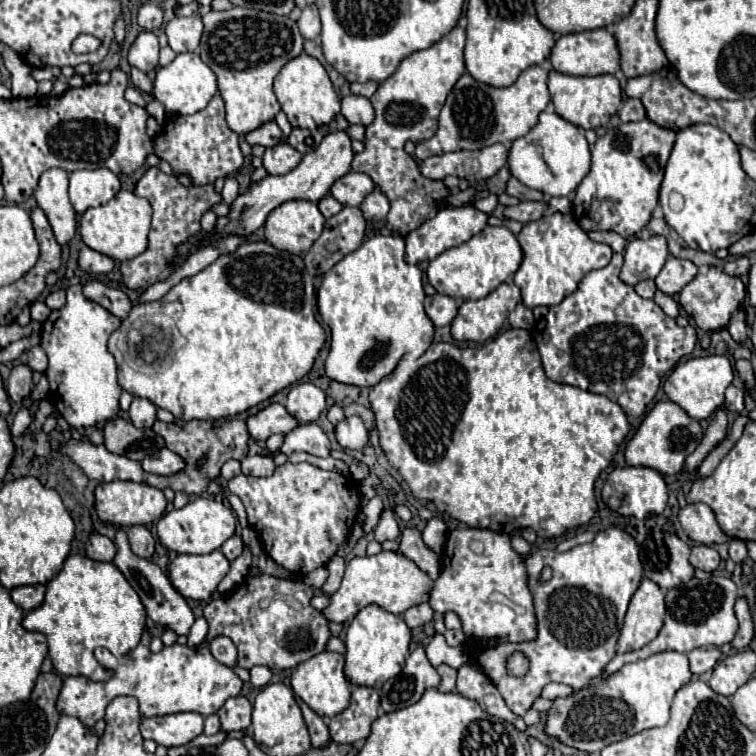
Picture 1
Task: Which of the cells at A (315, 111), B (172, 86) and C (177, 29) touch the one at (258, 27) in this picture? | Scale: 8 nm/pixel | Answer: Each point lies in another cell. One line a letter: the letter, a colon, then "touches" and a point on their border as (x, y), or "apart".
A: touches (275, 77)
B: touches (209, 69)
C: touches (201, 32)

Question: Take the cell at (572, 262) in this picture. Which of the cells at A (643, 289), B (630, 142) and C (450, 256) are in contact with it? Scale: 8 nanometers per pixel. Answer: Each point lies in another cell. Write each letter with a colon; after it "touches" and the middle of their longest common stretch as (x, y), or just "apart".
A: apart
B: touches (578, 223)
C: touches (521, 256)

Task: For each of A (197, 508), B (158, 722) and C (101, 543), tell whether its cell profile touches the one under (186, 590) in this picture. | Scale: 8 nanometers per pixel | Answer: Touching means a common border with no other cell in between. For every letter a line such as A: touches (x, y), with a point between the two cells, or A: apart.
A: touches (199, 554)
B: apart
C: apart

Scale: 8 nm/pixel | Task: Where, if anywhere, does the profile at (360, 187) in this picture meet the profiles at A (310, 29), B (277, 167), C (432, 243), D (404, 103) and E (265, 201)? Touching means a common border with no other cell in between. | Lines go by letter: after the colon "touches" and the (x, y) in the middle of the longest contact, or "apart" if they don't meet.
A: apart
B: apart
C: apart
D: touches (367, 175)
E: touches (337, 179)

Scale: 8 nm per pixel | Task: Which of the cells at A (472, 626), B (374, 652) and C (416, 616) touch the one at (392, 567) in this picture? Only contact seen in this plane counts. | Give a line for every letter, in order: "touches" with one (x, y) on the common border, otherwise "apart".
A: touches (429, 590)
B: touches (375, 605)
C: touches (413, 605)

